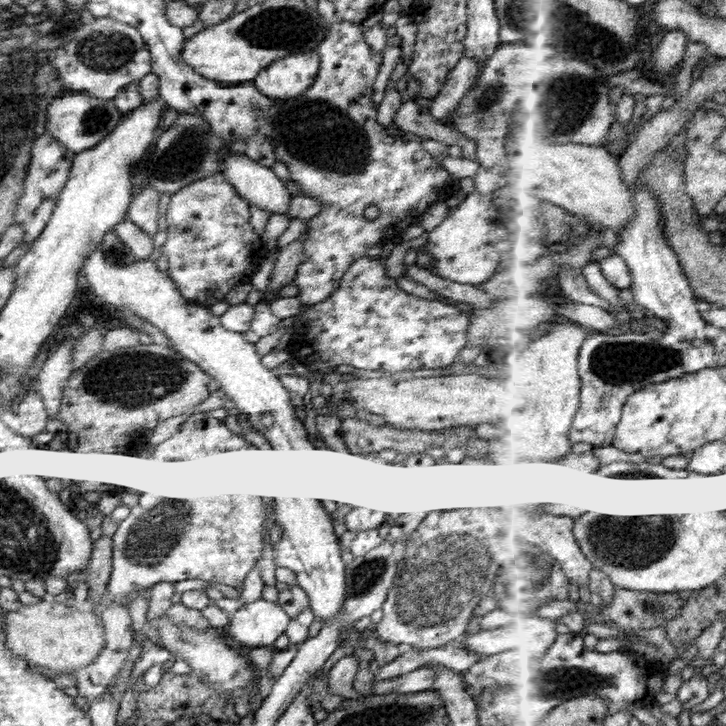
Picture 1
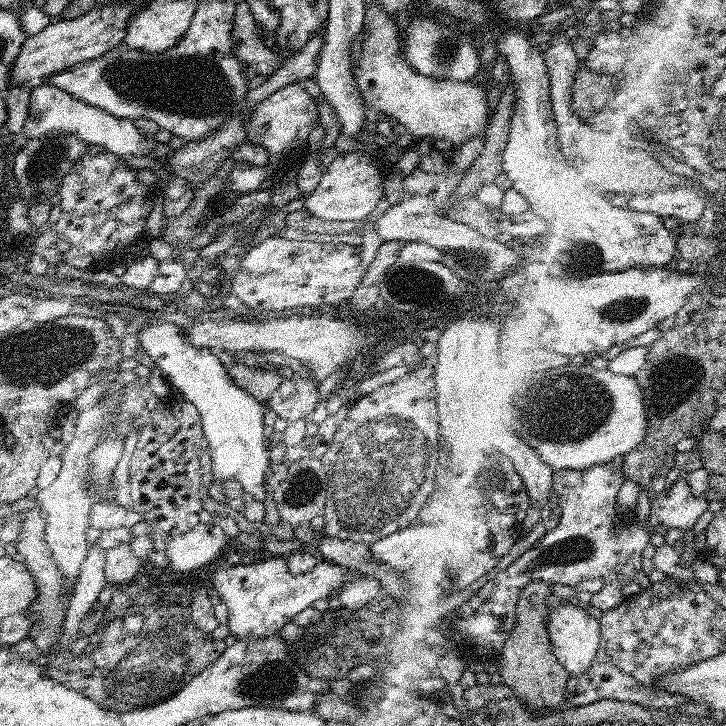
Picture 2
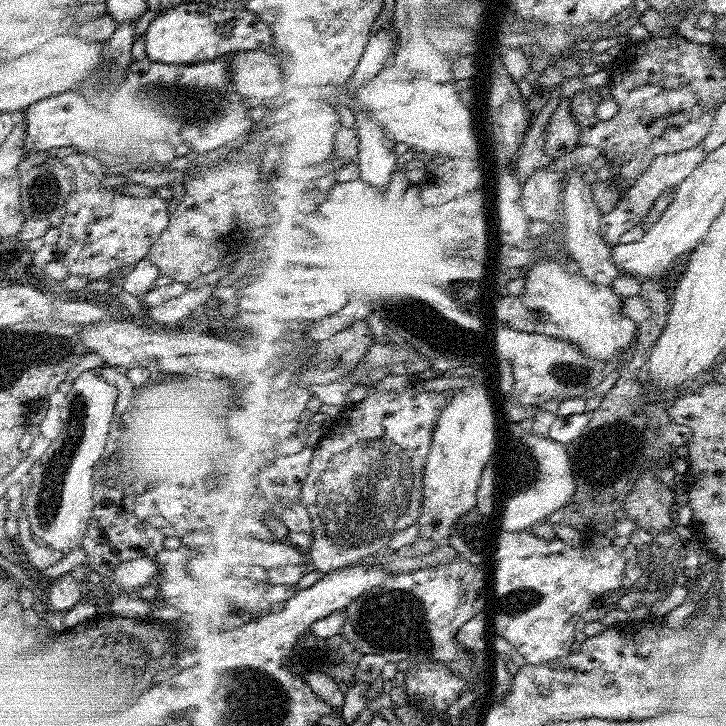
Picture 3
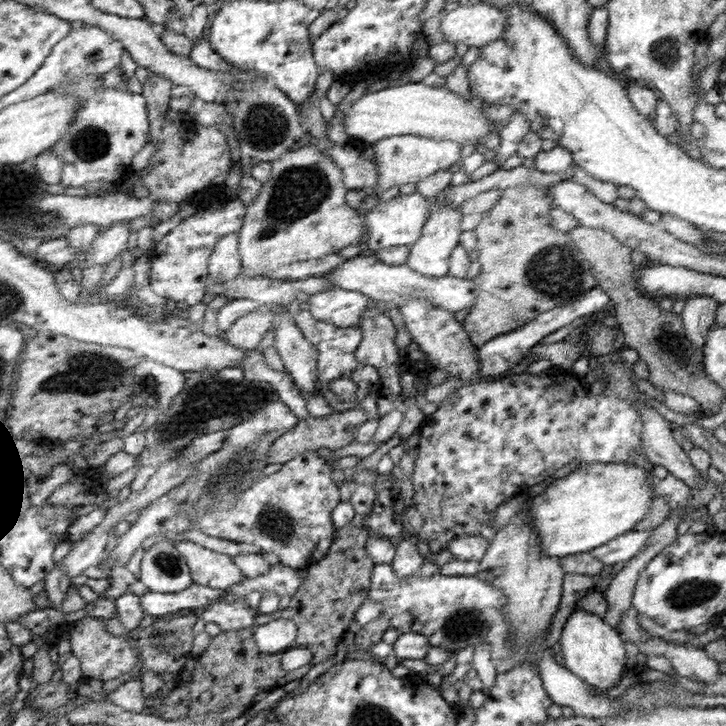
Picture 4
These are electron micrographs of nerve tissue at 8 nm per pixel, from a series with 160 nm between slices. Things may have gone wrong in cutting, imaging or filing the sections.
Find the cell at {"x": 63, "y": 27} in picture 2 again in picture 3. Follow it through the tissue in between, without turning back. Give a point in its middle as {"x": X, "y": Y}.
{"x": 56, "y": 69}

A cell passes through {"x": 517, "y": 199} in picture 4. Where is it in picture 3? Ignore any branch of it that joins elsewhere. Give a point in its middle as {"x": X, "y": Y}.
{"x": 467, "y": 226}

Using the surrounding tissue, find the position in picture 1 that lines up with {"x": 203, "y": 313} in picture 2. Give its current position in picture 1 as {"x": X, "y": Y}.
{"x": 291, "y": 360}

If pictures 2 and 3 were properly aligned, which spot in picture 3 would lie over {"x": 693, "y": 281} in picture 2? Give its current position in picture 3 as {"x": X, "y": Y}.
{"x": 646, "y": 352}

